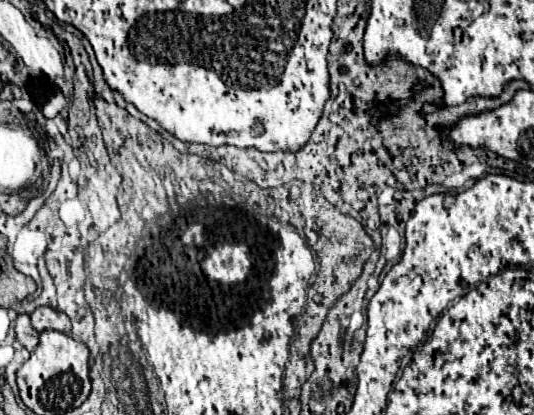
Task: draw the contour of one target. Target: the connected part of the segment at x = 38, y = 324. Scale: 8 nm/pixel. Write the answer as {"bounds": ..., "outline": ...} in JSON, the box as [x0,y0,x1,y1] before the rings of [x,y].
{"bounds":[31,306,71,334],"outline":[[[49,306],[37,308],[31,314],[31,324],[33,324],[33,328],[37,332],[43,332],[43,330],[59,330],[63,334],[71,332],[71,322],[69,322],[67,314],[61,312],[61,310],[49,308]]]}

